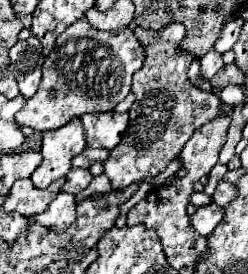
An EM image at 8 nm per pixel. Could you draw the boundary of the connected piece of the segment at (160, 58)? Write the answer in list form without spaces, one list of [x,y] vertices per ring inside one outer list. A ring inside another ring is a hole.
[[[171,23],[161,31],[147,31],[137,27],[135,37],[145,47],[145,65],[133,75],[135,105],[129,111],[129,127],[121,143],[109,153],[105,175],[111,179],[113,189],[125,189],[131,183],[139,183],[145,177],[155,177],[167,169],[167,165],[179,157],[183,145],[191,139],[191,133],[207,121],[221,115],[223,101],[215,93],[199,91],[187,77],[187,69],[195,55],[179,49],[185,27]]]

